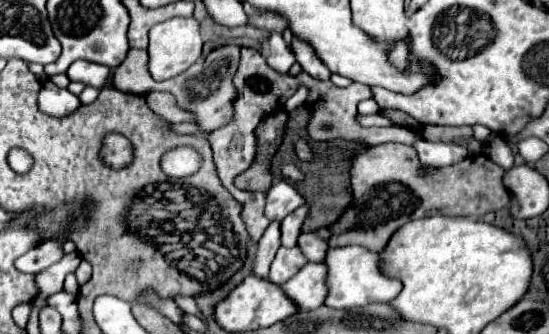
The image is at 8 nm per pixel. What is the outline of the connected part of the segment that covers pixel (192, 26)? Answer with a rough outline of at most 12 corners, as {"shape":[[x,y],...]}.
{"shape":[[170,18],[150,30],[154,80],[186,72],[202,56],[194,18]]}

